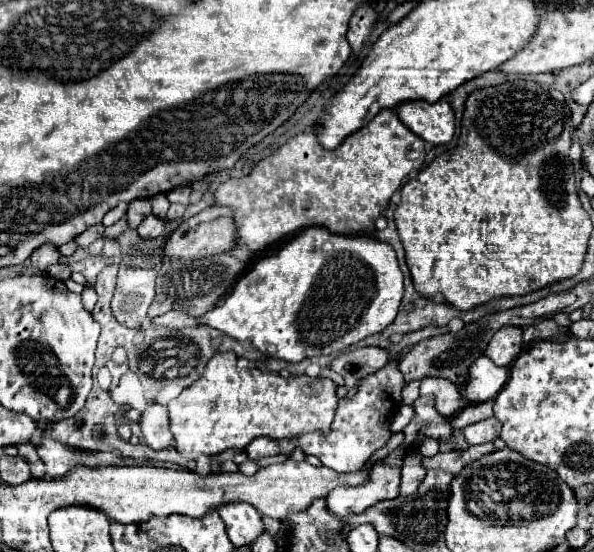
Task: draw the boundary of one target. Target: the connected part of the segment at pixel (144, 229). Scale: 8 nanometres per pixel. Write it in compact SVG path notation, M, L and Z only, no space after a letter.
M149 214L149 216L139 224L137 232L139 232L141 238L157 238L157 236L161 236L161 234L165 232L165 228L167 228L167 222L165 222L163 218L159 218L159 216L155 216L155 214Z

